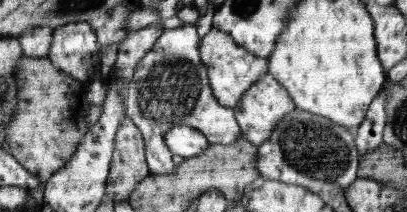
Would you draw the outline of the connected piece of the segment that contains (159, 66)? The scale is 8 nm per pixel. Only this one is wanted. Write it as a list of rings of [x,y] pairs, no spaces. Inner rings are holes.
[[[184,24],[174,29],[165,29],[151,50],[135,65],[128,91],[126,92],[126,114],[139,127],[144,138],[144,153],[151,173],[169,173],[176,164],[172,152],[167,148],[165,133],[174,126],[187,125],[202,132],[209,143],[231,144],[243,137],[242,130],[232,108],[224,107],[215,98],[209,84],[206,66],[200,57],[200,39],[195,25]]]

